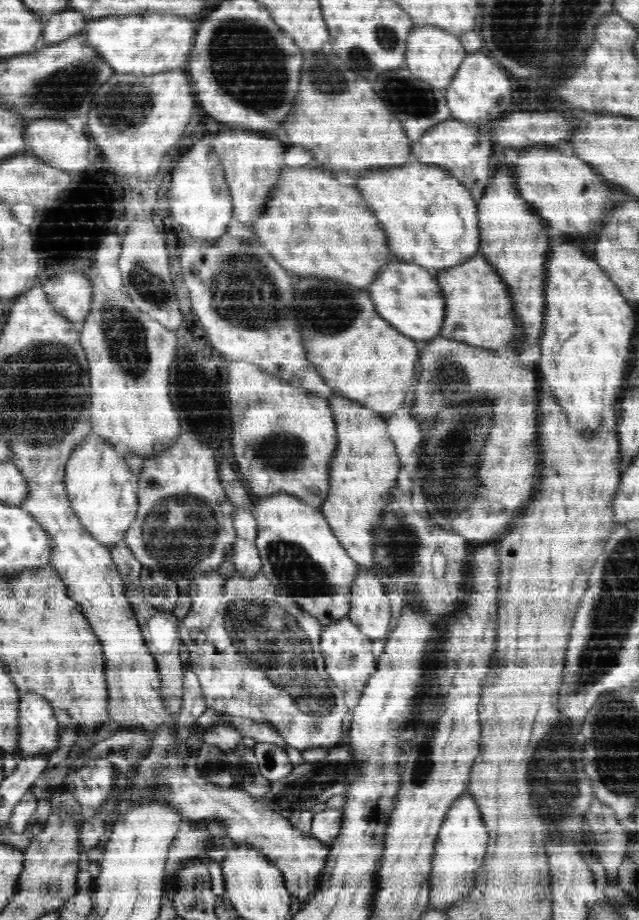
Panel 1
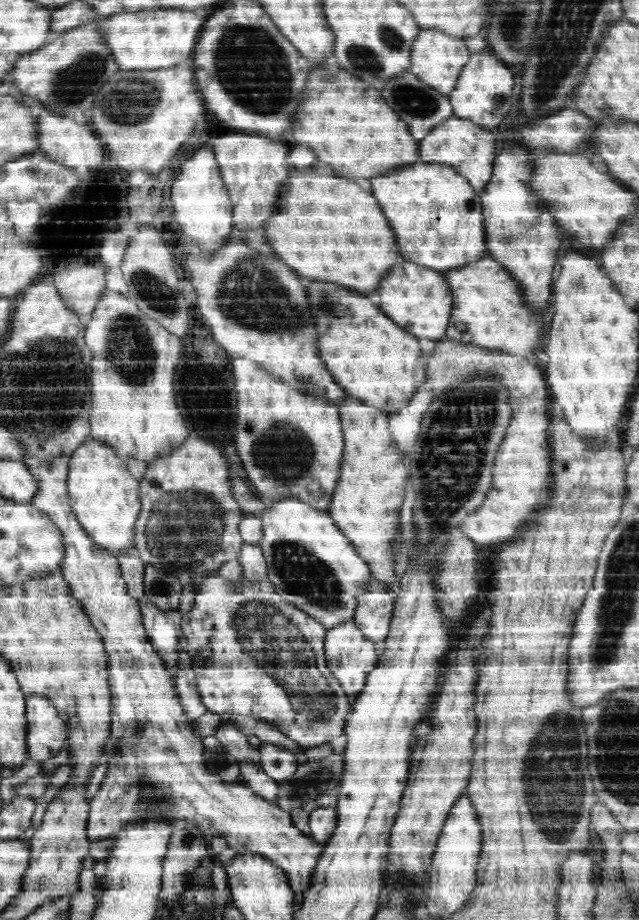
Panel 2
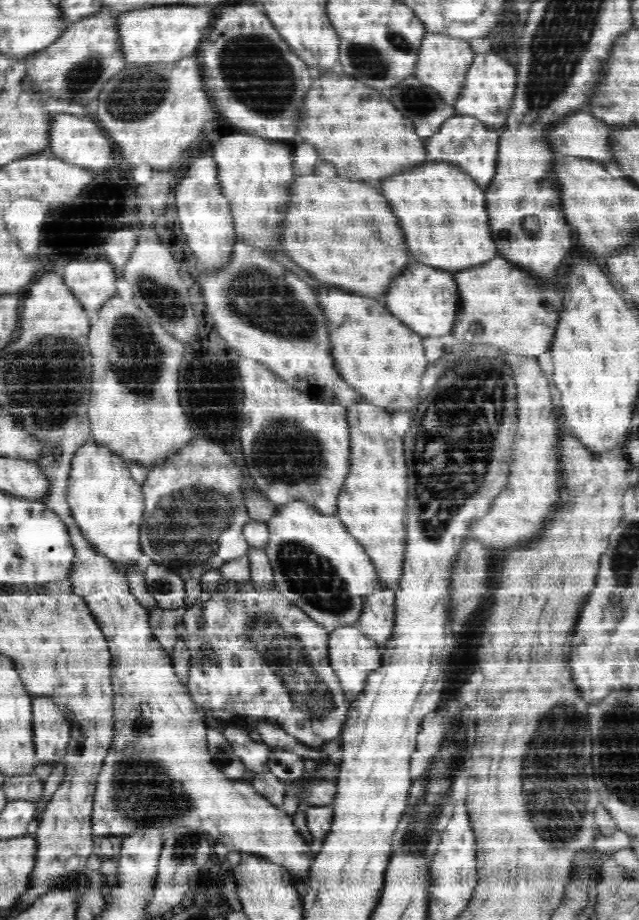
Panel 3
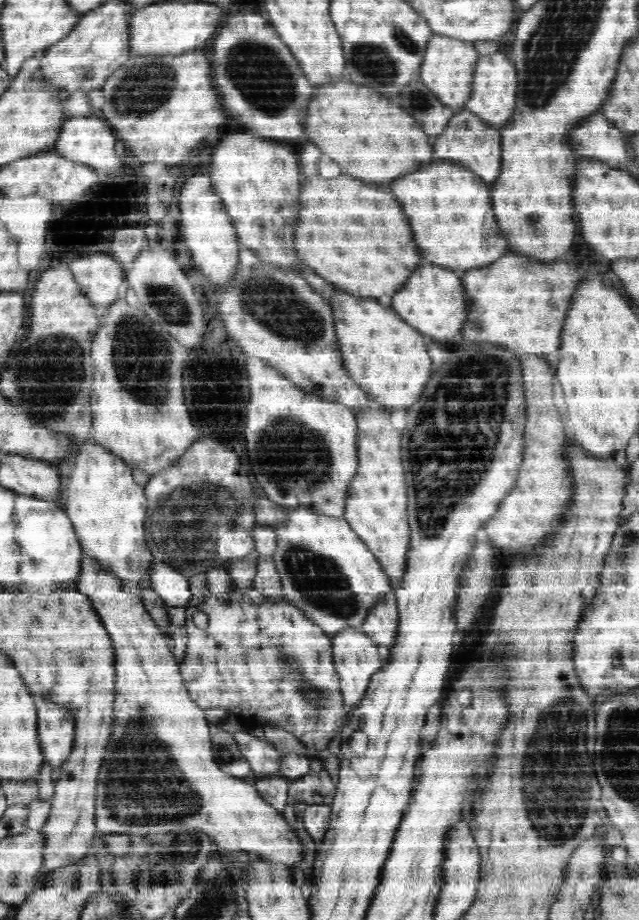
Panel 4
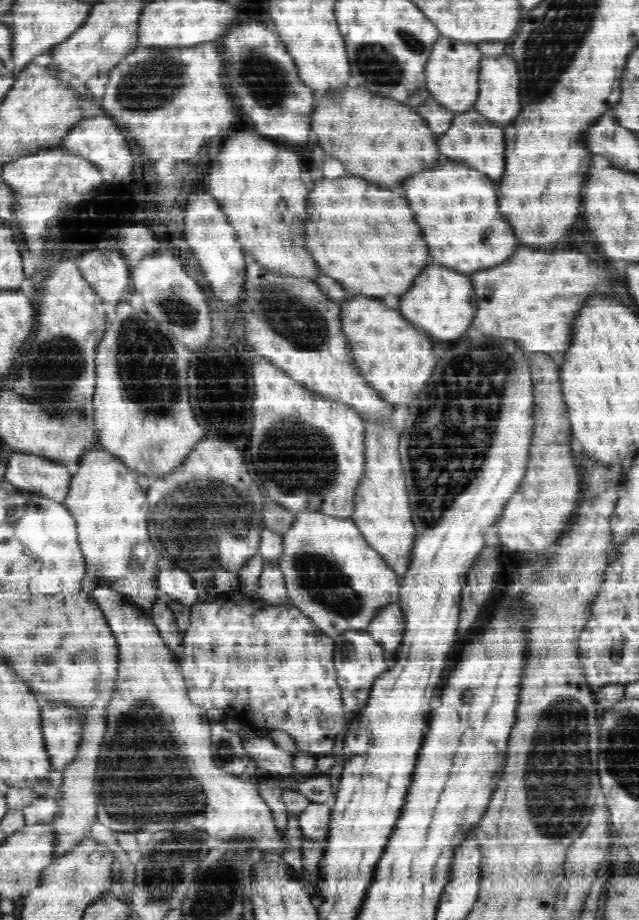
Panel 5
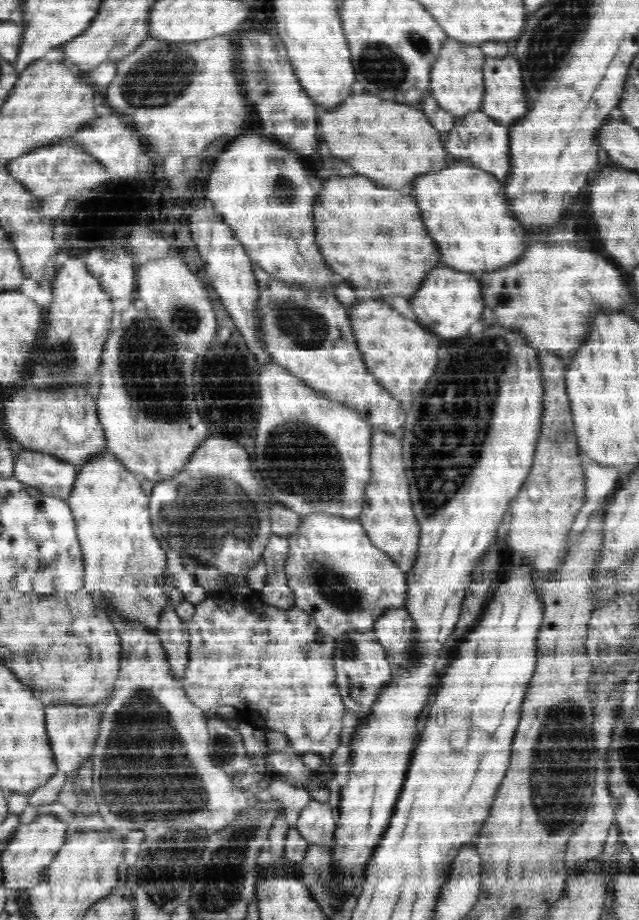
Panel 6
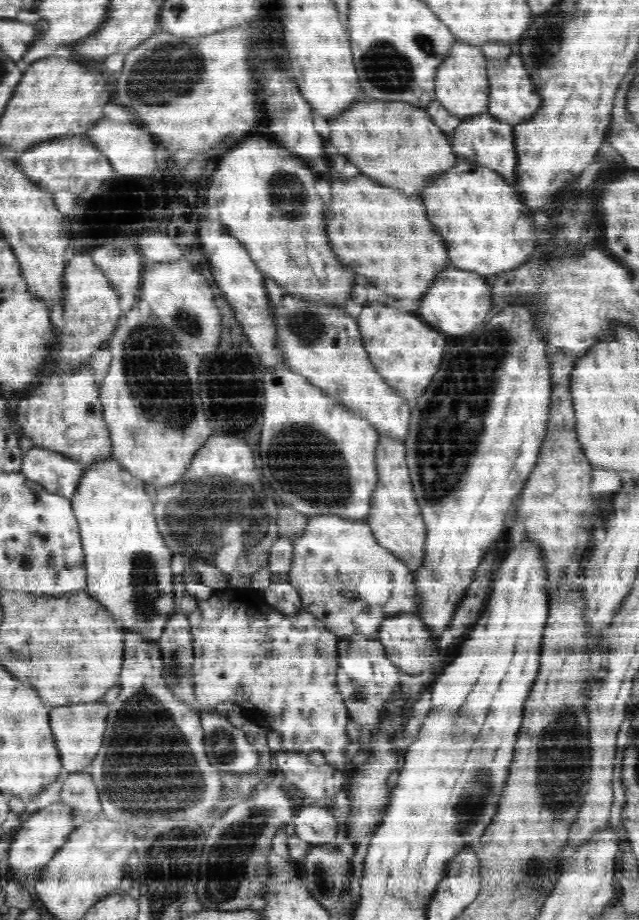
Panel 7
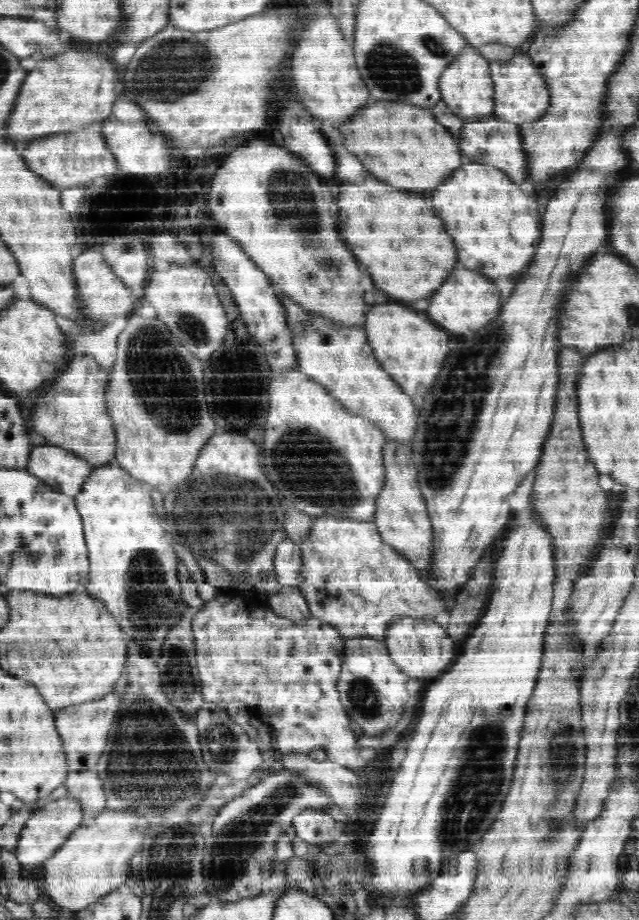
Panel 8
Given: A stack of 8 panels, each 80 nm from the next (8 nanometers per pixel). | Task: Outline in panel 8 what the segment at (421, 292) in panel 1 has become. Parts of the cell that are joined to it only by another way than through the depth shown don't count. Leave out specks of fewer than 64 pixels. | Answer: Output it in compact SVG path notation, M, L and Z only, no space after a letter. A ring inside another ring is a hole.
M456 270L440 288L440 292L436 292L426 312L430 321L456 335L468 334L468 330L478 330L494 320L499 320L502 311L502 296L495 282L490 282L488 278L472 270Z

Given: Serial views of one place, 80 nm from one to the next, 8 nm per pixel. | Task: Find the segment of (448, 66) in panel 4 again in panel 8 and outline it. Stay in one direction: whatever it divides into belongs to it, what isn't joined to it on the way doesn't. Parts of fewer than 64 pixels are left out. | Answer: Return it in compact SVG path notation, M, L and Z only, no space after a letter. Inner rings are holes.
M468 47L468 52L456 60L440 77L439 87L442 101L465 123L476 122L495 114L495 84L489 69L489 60L480 56L475 47Z

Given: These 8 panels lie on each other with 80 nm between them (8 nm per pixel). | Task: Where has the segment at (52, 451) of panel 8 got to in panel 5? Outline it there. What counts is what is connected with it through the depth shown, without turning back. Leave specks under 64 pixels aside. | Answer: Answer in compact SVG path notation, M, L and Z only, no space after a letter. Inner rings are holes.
M13 452L10 456L7 475L4 479L11 481L12 484L22 489L43 493L44 496L51 497L52 500L63 502L68 496L73 476L74 471L59 461L50 460L47 457L32 453Z

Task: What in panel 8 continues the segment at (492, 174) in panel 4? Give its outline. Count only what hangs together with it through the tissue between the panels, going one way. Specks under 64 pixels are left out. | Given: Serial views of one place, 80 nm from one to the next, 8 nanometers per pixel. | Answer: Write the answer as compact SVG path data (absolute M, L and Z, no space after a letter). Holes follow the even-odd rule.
M496 116L484 120L465 123L461 136L458 138L461 151L478 164L489 164L508 173L508 176L516 184L529 187L531 176L529 175L531 164L521 125L505 121Z

